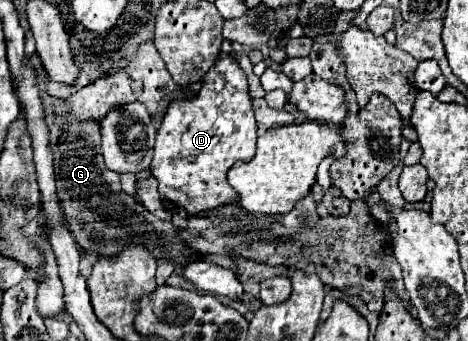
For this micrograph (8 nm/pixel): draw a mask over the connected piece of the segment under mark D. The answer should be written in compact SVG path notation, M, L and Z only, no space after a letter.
M220 53L212 69L202 77L202 89L192 99L172 101L164 113L160 129L156 133L154 157L150 163L152 175L158 181L158 191L164 199L174 201L184 207L188 215L200 215L208 209L220 207L236 199L236 191L226 183L226 173L234 165L234 161L250 161L256 151L256 119L252 111L252 101L248 95L246 75L240 69L238 61L232 53Z

